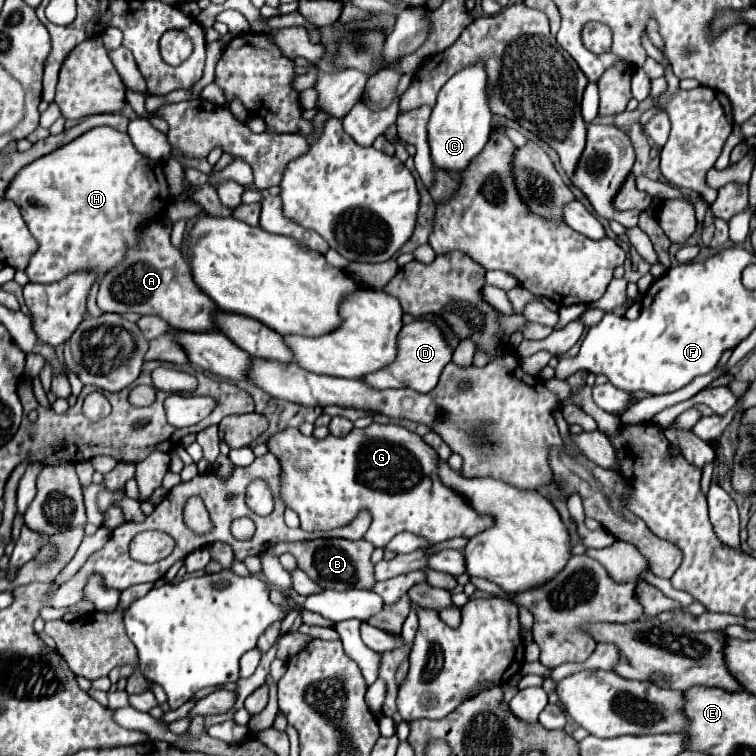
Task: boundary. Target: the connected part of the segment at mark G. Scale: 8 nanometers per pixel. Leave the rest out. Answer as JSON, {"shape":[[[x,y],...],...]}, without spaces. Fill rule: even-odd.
{"shape":[[[371,424],[363,430],[353,428],[347,436],[327,436],[323,440],[307,438],[297,428],[285,428],[267,440],[267,448],[281,464],[281,500],[287,508],[299,514],[301,528],[305,532],[343,528],[349,526],[359,512],[371,510],[371,526],[365,534],[365,540],[381,548],[399,532],[411,532],[427,542],[437,544],[455,536],[473,538],[473,534],[487,530],[495,522],[493,516],[479,514],[465,496],[441,482],[437,476],[437,452],[433,452],[433,448],[427,446],[419,434],[413,434],[401,426]]]}

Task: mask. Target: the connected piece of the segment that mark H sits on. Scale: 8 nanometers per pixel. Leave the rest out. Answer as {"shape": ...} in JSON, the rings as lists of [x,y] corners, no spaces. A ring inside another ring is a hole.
{"shape":[[[109,126],[91,128],[73,142],[25,166],[25,170],[21,170],[7,188],[5,198],[15,200],[15,204],[21,208],[23,220],[27,222],[29,232],[39,244],[25,268],[29,282],[51,284],[69,276],[71,272],[93,270],[97,278],[87,298],[91,314],[95,296],[99,292],[99,280],[107,274],[107,270],[113,270],[125,258],[129,248],[137,246],[143,230],[155,218],[159,218],[161,210],[171,202],[167,178],[163,174],[163,164],[159,160],[151,160],[139,154],[131,144],[129,134]]]}

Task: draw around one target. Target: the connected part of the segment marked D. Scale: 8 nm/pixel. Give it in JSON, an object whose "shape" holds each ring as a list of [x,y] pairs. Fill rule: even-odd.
{"shape":[[[413,320],[403,326],[399,334],[399,354],[397,360],[387,366],[385,370],[379,370],[375,374],[365,376],[363,380],[379,390],[385,388],[413,388],[417,392],[431,392],[437,386],[437,380],[443,372],[443,368],[451,362],[453,348],[449,346],[445,334],[441,328],[431,320]]]}

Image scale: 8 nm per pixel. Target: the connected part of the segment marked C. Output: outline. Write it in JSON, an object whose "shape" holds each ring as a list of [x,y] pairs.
{"shape":[[[475,64],[457,72],[441,88],[437,104],[431,112],[431,120],[427,124],[431,160],[437,170],[463,172],[489,142],[489,134],[493,130],[493,114],[487,104],[485,78],[485,68],[481,64]]]}

